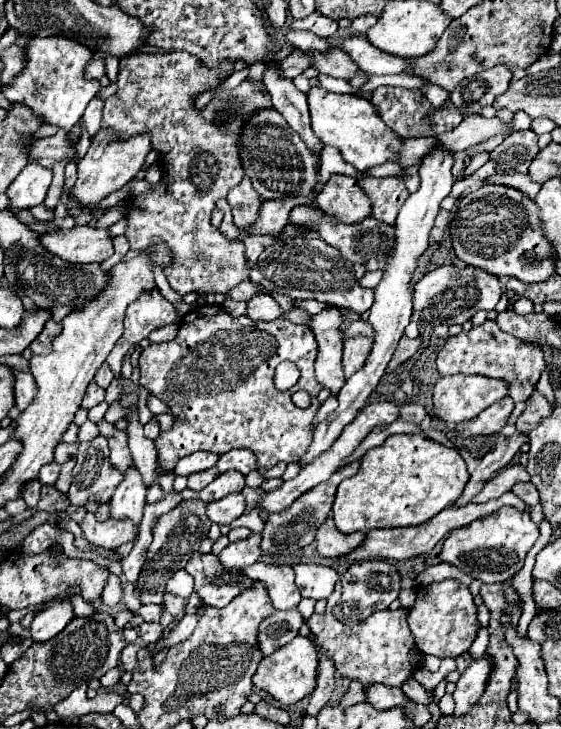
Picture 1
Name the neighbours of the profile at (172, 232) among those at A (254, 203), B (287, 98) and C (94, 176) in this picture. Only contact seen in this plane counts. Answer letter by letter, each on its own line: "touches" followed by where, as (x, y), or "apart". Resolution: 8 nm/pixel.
A: touches (234, 185)
B: touches (270, 99)
C: touches (130, 135)

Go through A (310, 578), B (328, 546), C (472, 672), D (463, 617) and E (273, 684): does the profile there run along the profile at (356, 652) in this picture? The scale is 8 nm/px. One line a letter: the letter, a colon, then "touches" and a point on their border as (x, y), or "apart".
A: touches (333, 588)
B: apart
C: apart
D: touches (409, 627)
E: touches (316, 648)

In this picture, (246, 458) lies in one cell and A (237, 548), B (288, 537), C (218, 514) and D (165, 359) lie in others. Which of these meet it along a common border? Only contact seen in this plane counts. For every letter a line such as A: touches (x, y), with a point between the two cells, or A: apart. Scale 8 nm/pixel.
A: apart
B: apart
C: apart
D: touches (247, 449)

